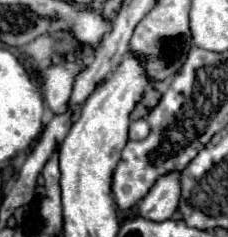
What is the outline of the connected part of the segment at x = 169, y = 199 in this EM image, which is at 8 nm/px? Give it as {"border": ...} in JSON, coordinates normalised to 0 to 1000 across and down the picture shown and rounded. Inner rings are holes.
{"border":[[[750,722],[697,747],[680,781],[654,797],[654,814],[610,848],[610,907],[662,932],[750,924],[785,857],[785,797],[794,797],[785,764],[794,764],[785,722]]]}

